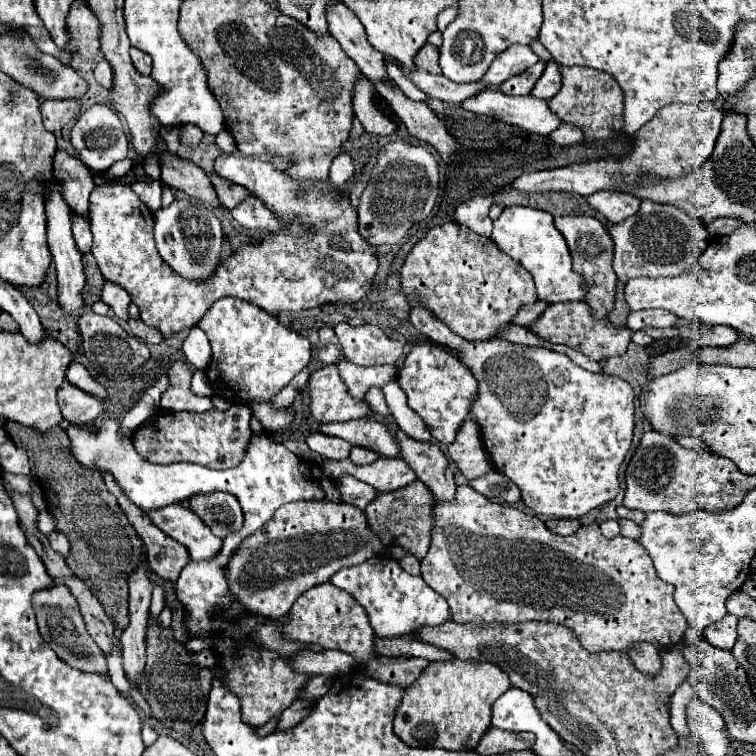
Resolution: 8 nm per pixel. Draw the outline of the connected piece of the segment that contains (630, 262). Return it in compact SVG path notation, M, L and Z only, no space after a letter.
M643 200L639 212L617 226L611 226L609 234L615 242L613 268L621 282L639 276L681 276L697 264L699 254L711 242L711 236L703 222L687 216L679 208L657 204L651 200Z

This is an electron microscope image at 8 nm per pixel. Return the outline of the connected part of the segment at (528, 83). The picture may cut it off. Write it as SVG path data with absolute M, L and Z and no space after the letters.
M545 62L533 64L531 68L527 68L527 72L523 72L523 74L519 74L519 76L503 82L503 84L499 86L499 90L505 92L505 94L511 94L511 96L525 96L525 94L531 92L531 88L535 86L535 82L537 82L539 76L543 74L543 70L545 70Z

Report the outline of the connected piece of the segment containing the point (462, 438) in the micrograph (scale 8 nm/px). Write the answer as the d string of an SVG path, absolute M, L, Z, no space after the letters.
M471 418L461 424L457 438L449 446L449 456L467 480L483 476L485 472L489 472L493 468L487 458L487 452L483 450L479 426Z

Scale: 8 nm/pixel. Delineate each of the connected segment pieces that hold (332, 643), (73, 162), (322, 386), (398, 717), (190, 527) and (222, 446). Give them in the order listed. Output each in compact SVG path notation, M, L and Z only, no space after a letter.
M323 582L319 586L313 586L305 594L301 594L293 608L289 610L291 622L283 626L283 632L291 640L299 642L311 642L311 644L321 644L323 648L333 648L351 654L359 664L369 662L377 658L373 654L373 630L367 620L365 610L351 598L345 590L335 588L331 582Z
M59 150L55 154L53 172L55 178L63 184L63 196L73 208L73 212L83 218L89 218L89 194L95 188L93 174L89 172L89 168L81 160L71 158L67 152Z
M323 366L315 370L307 382L309 390L309 412L317 422L345 422L345 420L359 420L359 418L373 418L373 412L367 408L365 400L355 400L345 382L339 376L337 366Z
M473 660L431 662L423 676L403 692L403 700L395 712L393 732L411 748L441 748L441 750L473 750L481 736L491 726L491 704L511 688L509 676L495 664Z
M187 502L157 508L155 512L147 512L147 516L159 530L181 542L193 560L209 560L221 550L221 540L187 508Z
M231 406L225 412L215 408L197 414L197 412L165 412L157 410L149 420L145 420L135 432L135 448L141 456L155 464L173 464L173 462L193 462L207 468L235 468L245 454L247 442L251 438L251 408L249 406Z

